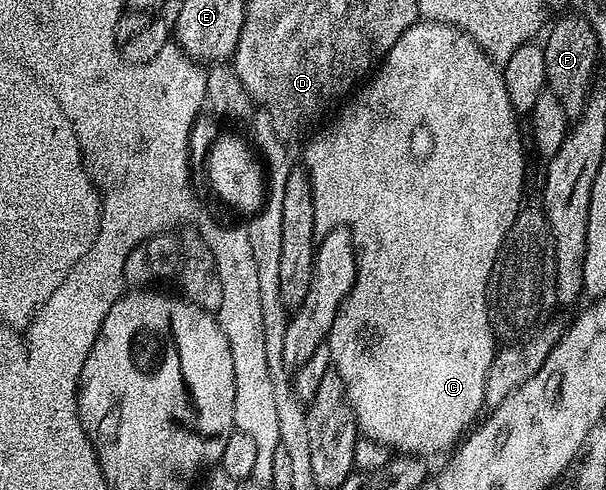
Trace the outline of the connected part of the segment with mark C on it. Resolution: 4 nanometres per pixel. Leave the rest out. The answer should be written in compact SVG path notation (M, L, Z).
M426 20L414 22L405 32L401 32L397 44L393 44L393 48L384 54L377 69L358 87L351 100L308 144L303 154L307 161L305 169L311 181L316 223L328 222L327 226L331 228L347 227L355 245L355 283L344 296L342 306L333 320L329 335L331 361L341 380L345 380L355 422L362 437L377 440L377 444L387 446L399 454L439 454L442 450L450 451L476 425L485 410L485 380L489 376L489 364L493 364L497 349L497 339L495 331L491 329L487 307L487 283L491 281L491 269L495 266L497 252L525 202L523 142L519 139L519 126L515 123L517 113L511 107L503 71L491 61L491 57L464 30Z

